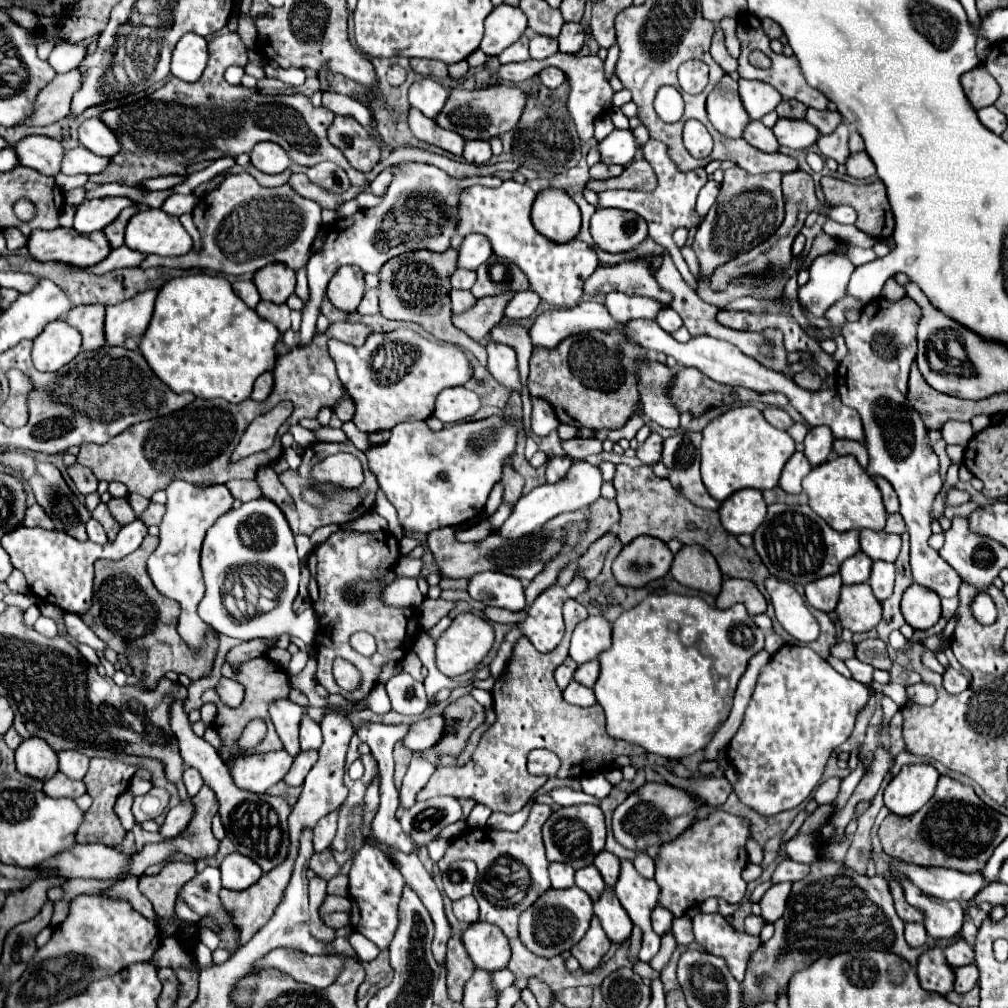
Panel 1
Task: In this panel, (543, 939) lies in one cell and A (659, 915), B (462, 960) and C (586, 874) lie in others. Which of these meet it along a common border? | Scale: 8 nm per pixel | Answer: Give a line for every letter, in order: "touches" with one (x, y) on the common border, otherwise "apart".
A: apart
B: apart
C: touches (584, 891)

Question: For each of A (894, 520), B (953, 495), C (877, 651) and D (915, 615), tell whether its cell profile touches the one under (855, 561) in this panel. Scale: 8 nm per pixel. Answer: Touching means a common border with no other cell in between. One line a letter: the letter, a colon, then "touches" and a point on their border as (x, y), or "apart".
A: apart
B: apart
C: apart
D: apart

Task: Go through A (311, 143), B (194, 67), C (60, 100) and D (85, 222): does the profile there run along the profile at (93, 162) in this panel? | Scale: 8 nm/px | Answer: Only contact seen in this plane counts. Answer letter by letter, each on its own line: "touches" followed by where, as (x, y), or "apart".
A: touches (102, 171)
B: apart
C: apart
D: apart

